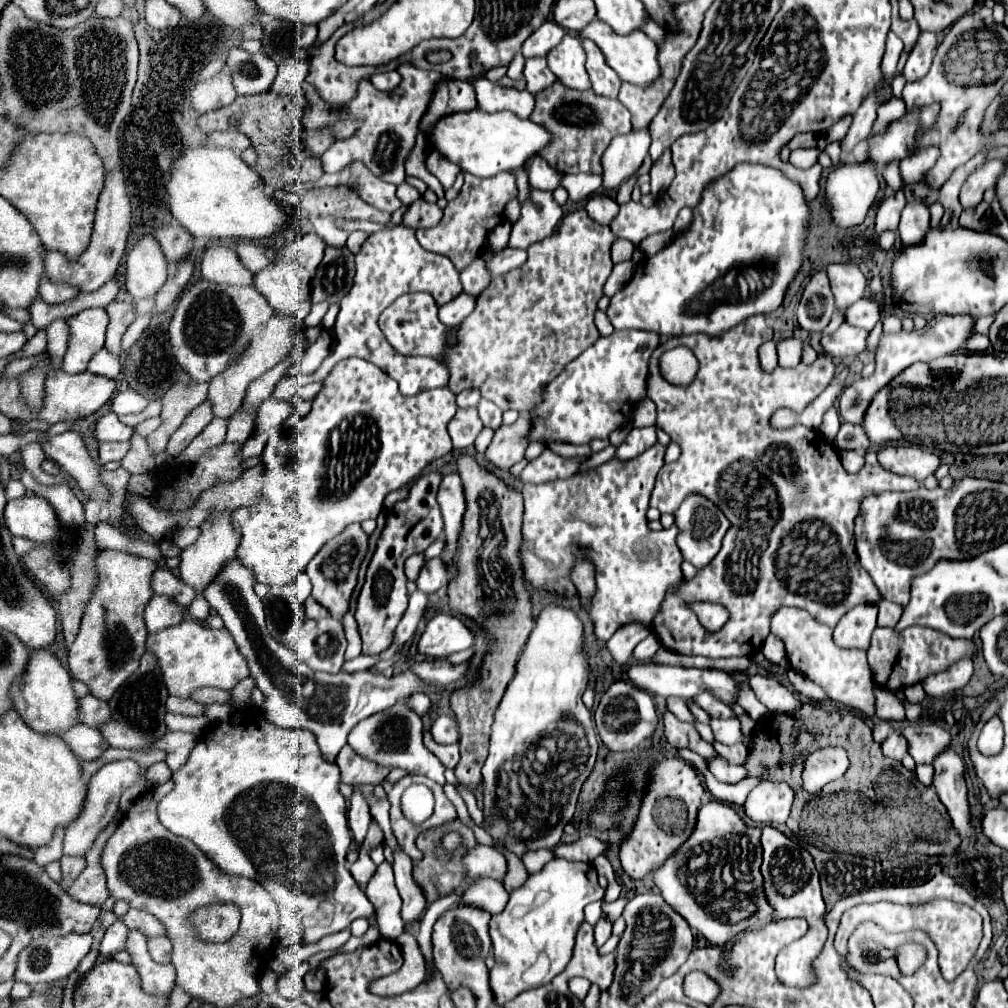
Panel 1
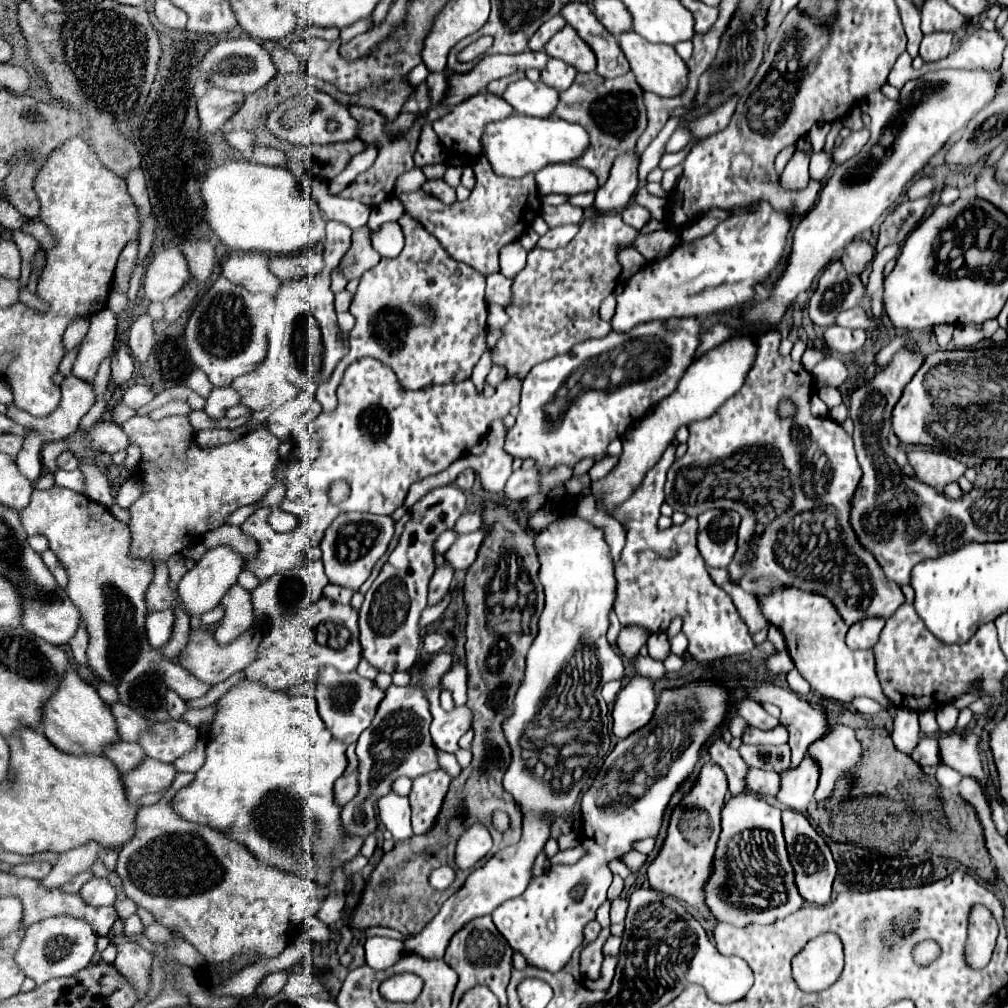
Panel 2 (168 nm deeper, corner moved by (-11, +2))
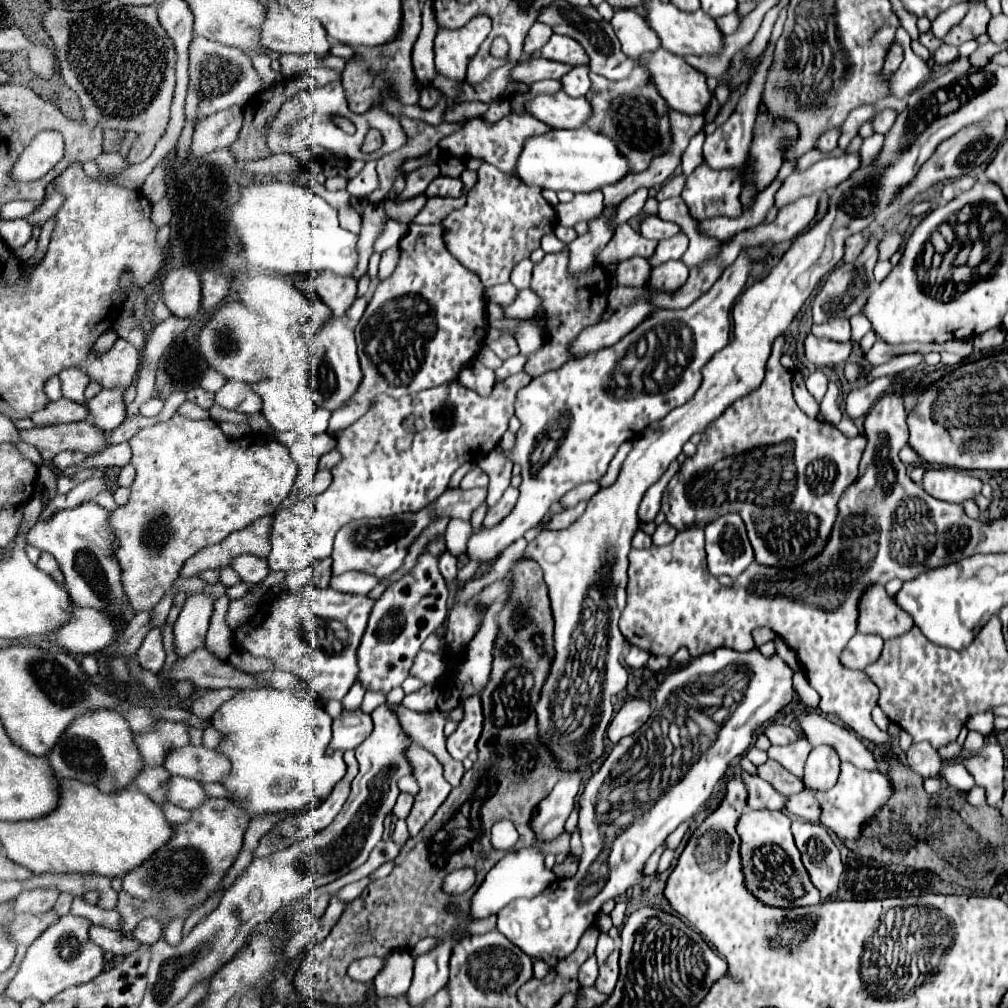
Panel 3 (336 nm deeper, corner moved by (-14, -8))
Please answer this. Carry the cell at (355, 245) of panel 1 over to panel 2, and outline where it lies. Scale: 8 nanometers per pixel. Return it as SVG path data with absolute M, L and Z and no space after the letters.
M393 194L393 196L389 196L383 204L377 204L377 206L373 208L373 212L371 212L371 216L369 216L369 226L371 226L371 230L375 230L375 228L379 228L385 220L399 220L399 216L403 216L403 214L405 214L405 208L403 208L401 200Z

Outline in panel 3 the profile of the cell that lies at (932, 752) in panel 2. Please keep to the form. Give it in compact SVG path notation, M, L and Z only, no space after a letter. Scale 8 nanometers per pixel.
M960 760L944 762L940 776L948 786L954 786L958 790L970 790L974 786L974 778L968 774L968 770Z

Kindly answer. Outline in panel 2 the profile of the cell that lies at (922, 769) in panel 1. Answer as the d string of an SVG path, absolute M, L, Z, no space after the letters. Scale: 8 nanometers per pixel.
M939 766L935 778L937 778L937 782L939 782L941 786L945 786L945 788L949 788L949 790L951 790L951 788L957 788L959 782L963 780L963 776L961 776L959 772L955 772L953 768L949 768L949 766Z

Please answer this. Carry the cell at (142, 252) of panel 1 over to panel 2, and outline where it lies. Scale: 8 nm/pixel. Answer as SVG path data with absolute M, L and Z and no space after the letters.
M171 246L151 256L143 288L151 302L165 302L175 296L175 292L179 292L189 278L191 274L183 252L177 246Z

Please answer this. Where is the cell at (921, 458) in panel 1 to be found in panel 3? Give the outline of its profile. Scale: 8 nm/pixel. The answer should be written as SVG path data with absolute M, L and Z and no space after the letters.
M928 468L922 478L922 488L944 502L962 504L968 498L980 494L982 482L962 470L954 468Z

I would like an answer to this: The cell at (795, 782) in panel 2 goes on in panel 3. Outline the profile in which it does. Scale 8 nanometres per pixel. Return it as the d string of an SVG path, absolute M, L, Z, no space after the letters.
M818 746L810 752L808 762L804 766L804 786L816 792L830 790L840 774L840 760L830 746Z

